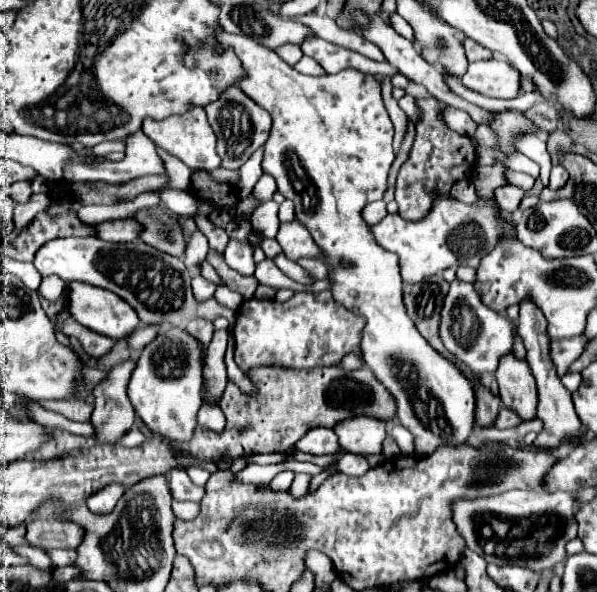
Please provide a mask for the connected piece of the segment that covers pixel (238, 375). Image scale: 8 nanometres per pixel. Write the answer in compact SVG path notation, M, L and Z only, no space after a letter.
M230 334L225 353L225 364L229 379L234 381L238 387L247 395L256 393L256 386L252 383L247 374L245 374L234 360L235 340L233 334Z

